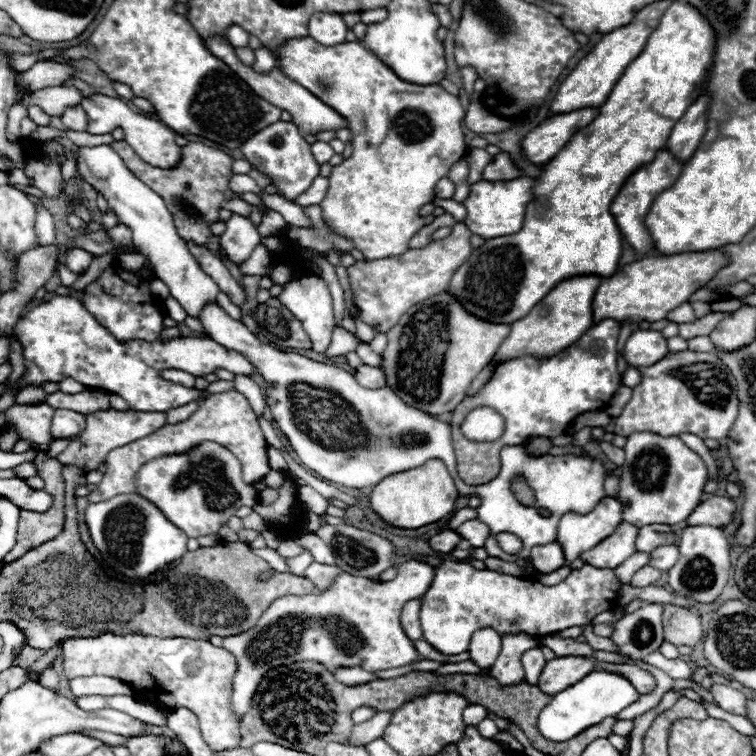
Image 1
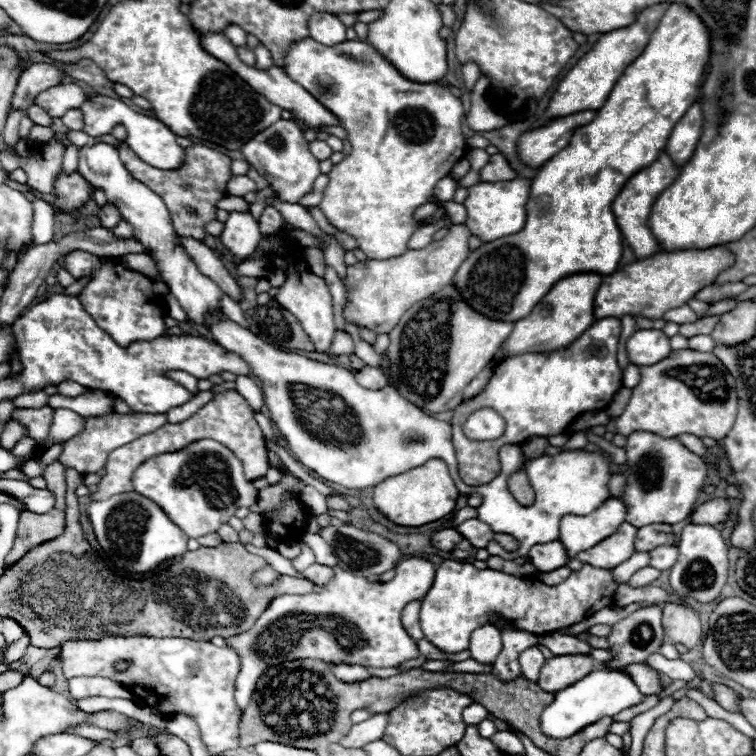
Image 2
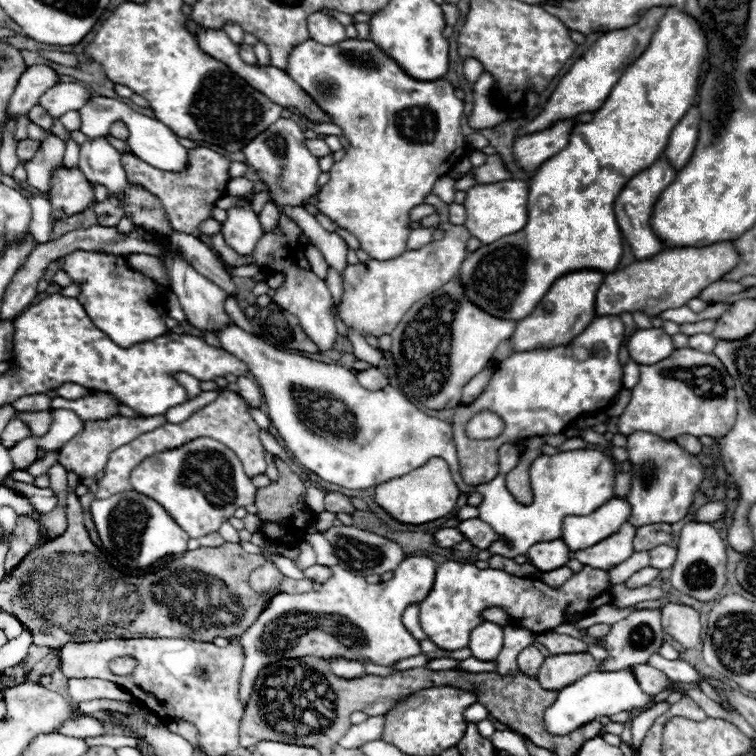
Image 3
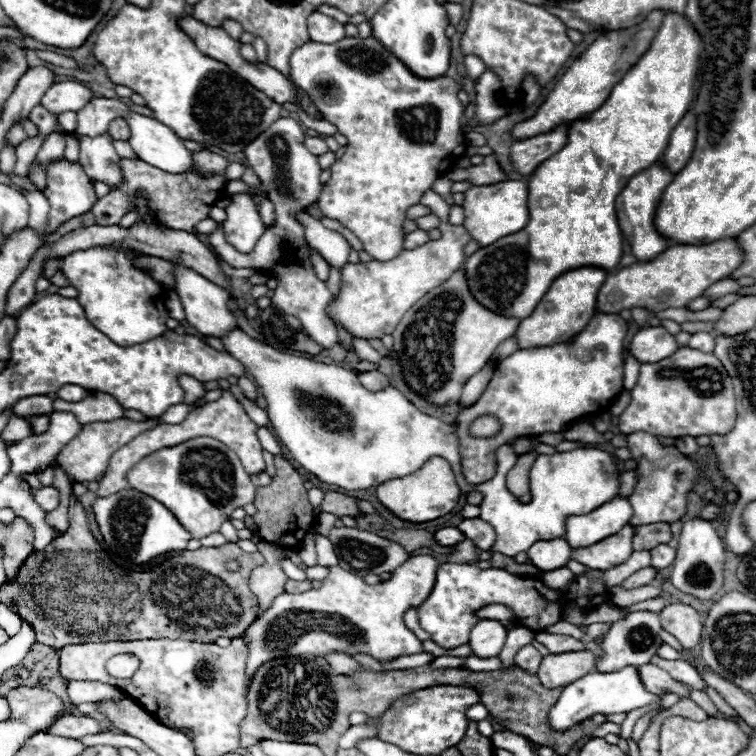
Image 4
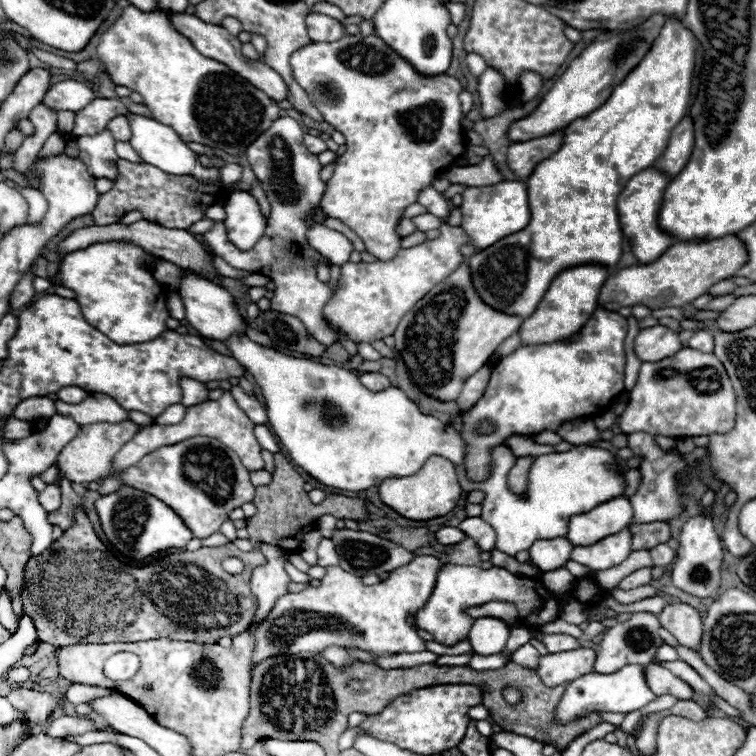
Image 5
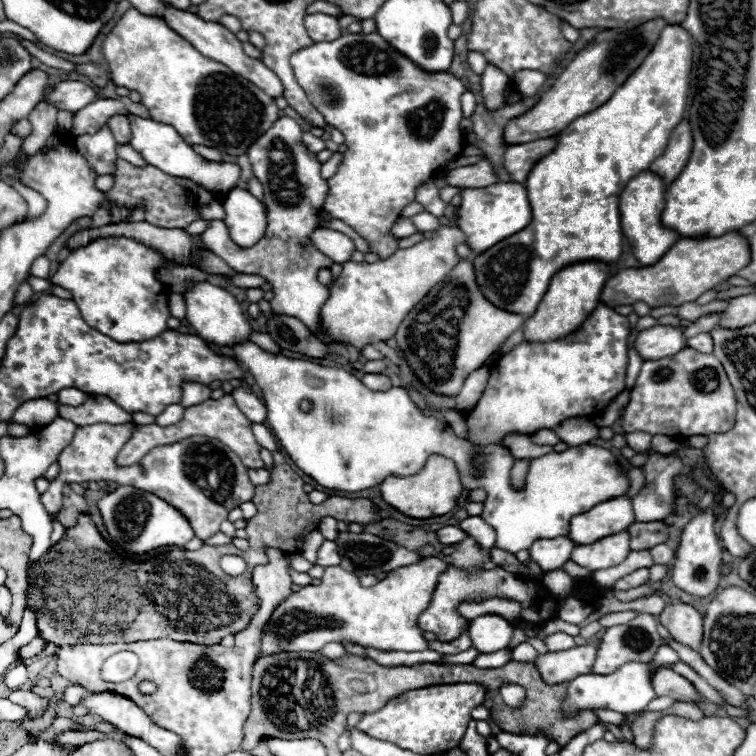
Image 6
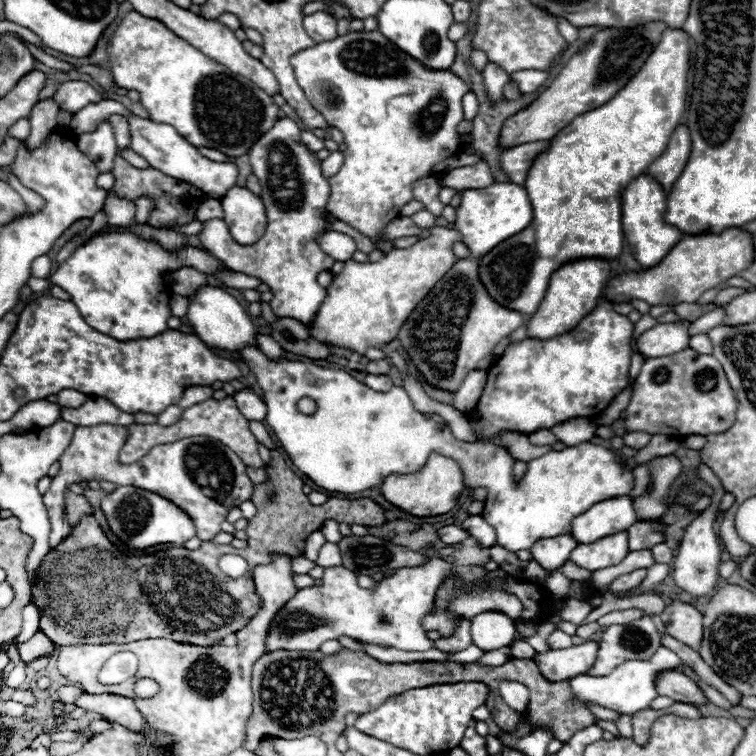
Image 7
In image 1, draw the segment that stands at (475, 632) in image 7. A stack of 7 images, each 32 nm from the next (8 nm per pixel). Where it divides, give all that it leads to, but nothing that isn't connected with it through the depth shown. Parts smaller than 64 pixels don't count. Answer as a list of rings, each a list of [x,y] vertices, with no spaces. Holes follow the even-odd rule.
[[[478,630],[470,640],[470,660],[480,668],[492,668],[502,648],[502,638],[494,630]]]

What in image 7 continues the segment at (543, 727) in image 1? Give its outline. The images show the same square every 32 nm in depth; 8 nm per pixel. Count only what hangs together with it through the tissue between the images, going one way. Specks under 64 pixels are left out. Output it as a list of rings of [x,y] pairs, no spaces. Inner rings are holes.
[[[660,646],[660,650],[656,650],[656,654],[648,662],[624,662],[608,676],[588,676],[588,674],[576,676],[570,680],[570,690],[572,690],[572,696],[584,706],[598,704],[620,714],[634,714],[638,710],[648,708],[648,704],[658,696],[654,690],[656,674],[660,670],[672,670],[678,664],[682,664],[682,660],[676,656],[676,652],[672,652],[666,646]]]

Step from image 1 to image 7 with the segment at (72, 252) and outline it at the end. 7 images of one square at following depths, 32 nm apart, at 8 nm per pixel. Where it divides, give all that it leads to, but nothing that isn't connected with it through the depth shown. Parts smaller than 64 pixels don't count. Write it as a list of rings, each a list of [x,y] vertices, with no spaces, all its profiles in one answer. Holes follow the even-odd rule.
[[[112,232],[98,234],[88,244],[80,246],[66,262],[58,266],[58,270],[50,276],[50,282],[72,296],[72,302],[76,302],[82,318],[92,328],[126,342],[152,338],[168,328],[166,320],[170,318],[170,300],[162,272],[184,266],[196,268],[204,274],[214,274],[220,268],[228,270],[224,262],[210,252],[188,248],[182,254],[168,254],[166,250],[160,250],[160,246],[140,242],[140,238],[132,234]]]

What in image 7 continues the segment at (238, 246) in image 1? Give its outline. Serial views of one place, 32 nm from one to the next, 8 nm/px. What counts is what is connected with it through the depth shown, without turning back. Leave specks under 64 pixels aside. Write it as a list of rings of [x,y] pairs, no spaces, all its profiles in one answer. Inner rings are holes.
[[[234,186],[222,198],[224,222],[234,238],[234,242],[242,246],[250,246],[258,242],[266,230],[266,212],[264,204],[258,196],[254,196],[248,188]]]

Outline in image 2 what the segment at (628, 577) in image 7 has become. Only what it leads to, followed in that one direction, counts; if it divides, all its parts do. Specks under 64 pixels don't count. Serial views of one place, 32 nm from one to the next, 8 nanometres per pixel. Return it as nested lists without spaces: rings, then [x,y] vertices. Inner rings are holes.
[[[646,566],[646,568],[640,568],[630,580],[628,580],[628,586],[632,588],[642,588],[642,586],[648,586],[652,584],[654,580],[658,580],[660,576],[660,570],[652,570],[652,566]]]

